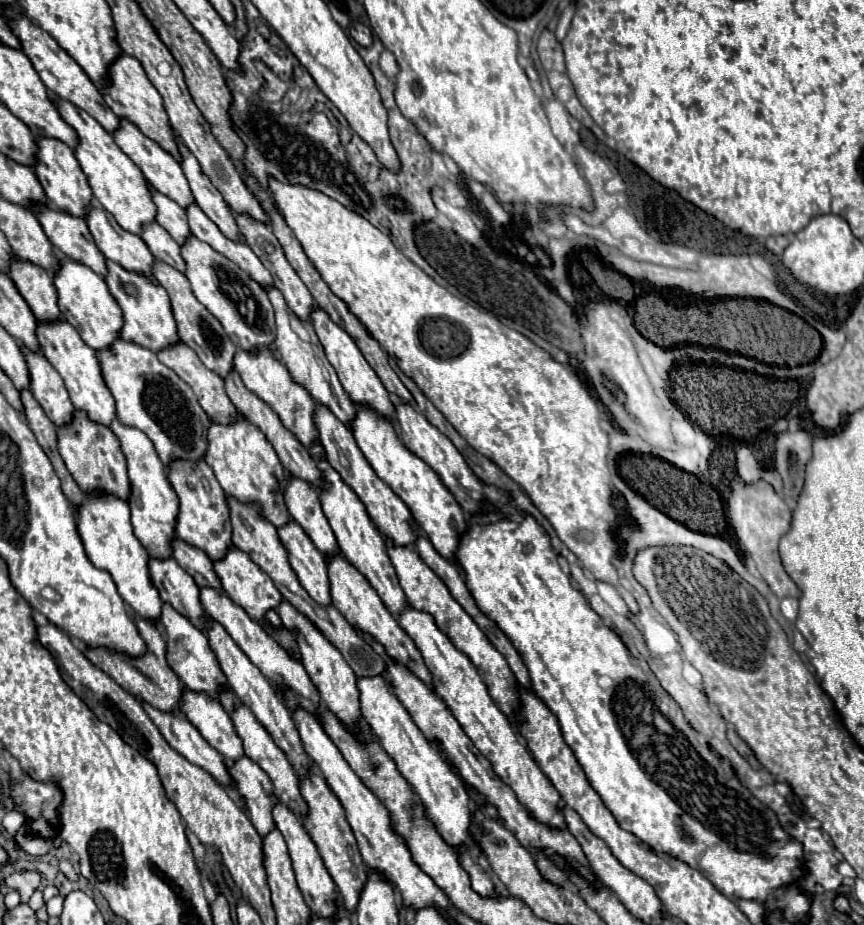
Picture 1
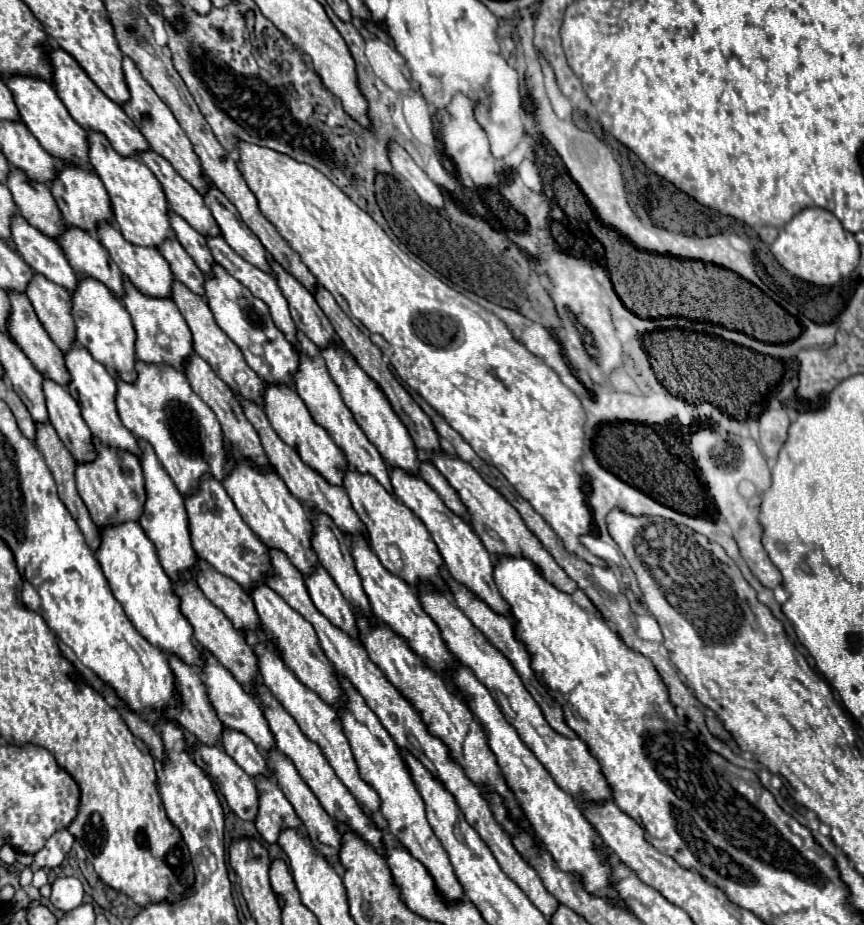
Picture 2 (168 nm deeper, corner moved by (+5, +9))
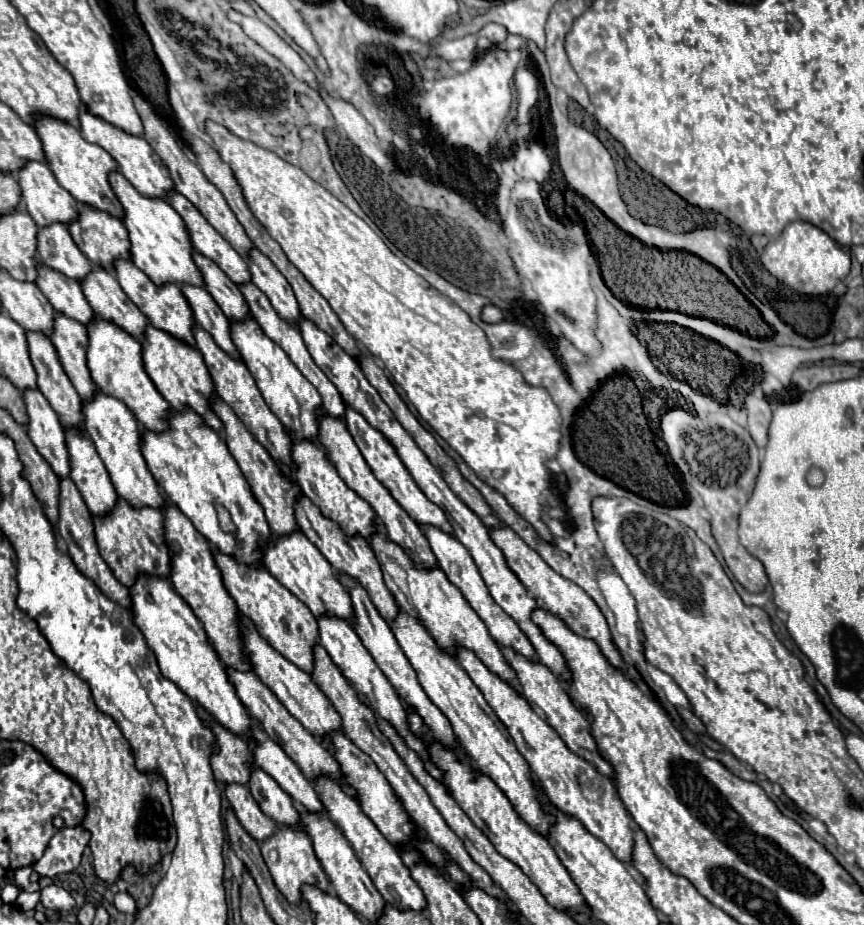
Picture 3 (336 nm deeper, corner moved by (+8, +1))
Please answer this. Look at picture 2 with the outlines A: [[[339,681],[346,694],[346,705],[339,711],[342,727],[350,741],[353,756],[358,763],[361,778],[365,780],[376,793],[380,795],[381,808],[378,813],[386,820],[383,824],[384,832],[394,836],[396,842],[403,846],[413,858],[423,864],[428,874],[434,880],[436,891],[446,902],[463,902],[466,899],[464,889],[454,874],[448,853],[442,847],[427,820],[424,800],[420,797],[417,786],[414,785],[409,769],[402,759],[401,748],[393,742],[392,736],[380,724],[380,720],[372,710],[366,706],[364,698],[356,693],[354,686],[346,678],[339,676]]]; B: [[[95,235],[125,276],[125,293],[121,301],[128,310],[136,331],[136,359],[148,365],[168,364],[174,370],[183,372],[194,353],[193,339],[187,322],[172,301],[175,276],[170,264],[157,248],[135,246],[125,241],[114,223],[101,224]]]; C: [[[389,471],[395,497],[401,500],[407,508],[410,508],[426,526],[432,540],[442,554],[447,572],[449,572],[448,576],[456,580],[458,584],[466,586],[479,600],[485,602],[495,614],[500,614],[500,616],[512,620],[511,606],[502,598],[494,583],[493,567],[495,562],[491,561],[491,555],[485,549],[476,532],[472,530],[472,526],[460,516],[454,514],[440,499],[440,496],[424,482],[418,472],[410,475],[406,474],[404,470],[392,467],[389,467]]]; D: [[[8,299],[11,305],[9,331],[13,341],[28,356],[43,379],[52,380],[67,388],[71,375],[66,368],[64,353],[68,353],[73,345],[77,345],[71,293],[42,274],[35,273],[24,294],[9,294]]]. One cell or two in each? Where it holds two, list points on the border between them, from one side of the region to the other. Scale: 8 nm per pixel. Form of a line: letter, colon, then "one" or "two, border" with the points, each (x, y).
A: one
B: two, border (124, 277), (146, 295), (171, 299)
C: one
D: two, border (25, 292), (43, 329), (63, 353)

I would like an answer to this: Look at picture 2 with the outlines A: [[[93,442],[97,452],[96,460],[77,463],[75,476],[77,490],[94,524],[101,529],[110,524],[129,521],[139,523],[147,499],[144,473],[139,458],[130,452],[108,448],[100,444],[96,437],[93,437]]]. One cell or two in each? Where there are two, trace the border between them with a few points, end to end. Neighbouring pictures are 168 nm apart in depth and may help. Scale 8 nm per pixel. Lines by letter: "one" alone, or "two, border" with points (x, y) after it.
A: one

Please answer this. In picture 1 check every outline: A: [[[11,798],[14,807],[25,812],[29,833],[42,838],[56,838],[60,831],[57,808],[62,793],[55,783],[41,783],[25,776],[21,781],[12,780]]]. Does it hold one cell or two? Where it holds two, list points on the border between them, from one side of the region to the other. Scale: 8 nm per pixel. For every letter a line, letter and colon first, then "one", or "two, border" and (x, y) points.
A: one

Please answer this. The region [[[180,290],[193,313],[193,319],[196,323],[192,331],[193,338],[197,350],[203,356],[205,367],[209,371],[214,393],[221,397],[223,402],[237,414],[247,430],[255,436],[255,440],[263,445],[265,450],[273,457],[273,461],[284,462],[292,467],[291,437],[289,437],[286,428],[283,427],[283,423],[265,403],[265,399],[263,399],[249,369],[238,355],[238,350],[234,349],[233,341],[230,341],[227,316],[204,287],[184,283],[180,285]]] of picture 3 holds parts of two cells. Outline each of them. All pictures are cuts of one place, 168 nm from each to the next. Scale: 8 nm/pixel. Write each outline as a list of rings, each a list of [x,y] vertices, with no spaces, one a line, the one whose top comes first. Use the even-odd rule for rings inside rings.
[[[181,284],[180,290],[189,304],[196,325],[207,330],[217,346],[225,350],[235,360],[242,360],[238,350],[234,349],[233,341],[230,341],[229,322],[225,313],[221,311],[217,302],[204,287],[194,284]]]
[[[194,325],[193,338],[196,342],[196,347],[205,361],[205,367],[209,371],[210,378],[213,382],[214,393],[216,393],[223,402],[225,402],[245,424],[245,427],[259,444],[265,447],[273,457],[273,461],[284,462],[289,467],[292,467],[291,462],[291,437],[288,431],[283,427],[283,423],[279,418],[271,412],[271,409],[265,403],[261,392],[247,366],[242,360],[235,360],[225,350],[217,346],[213,336],[203,330],[201,326]]]

